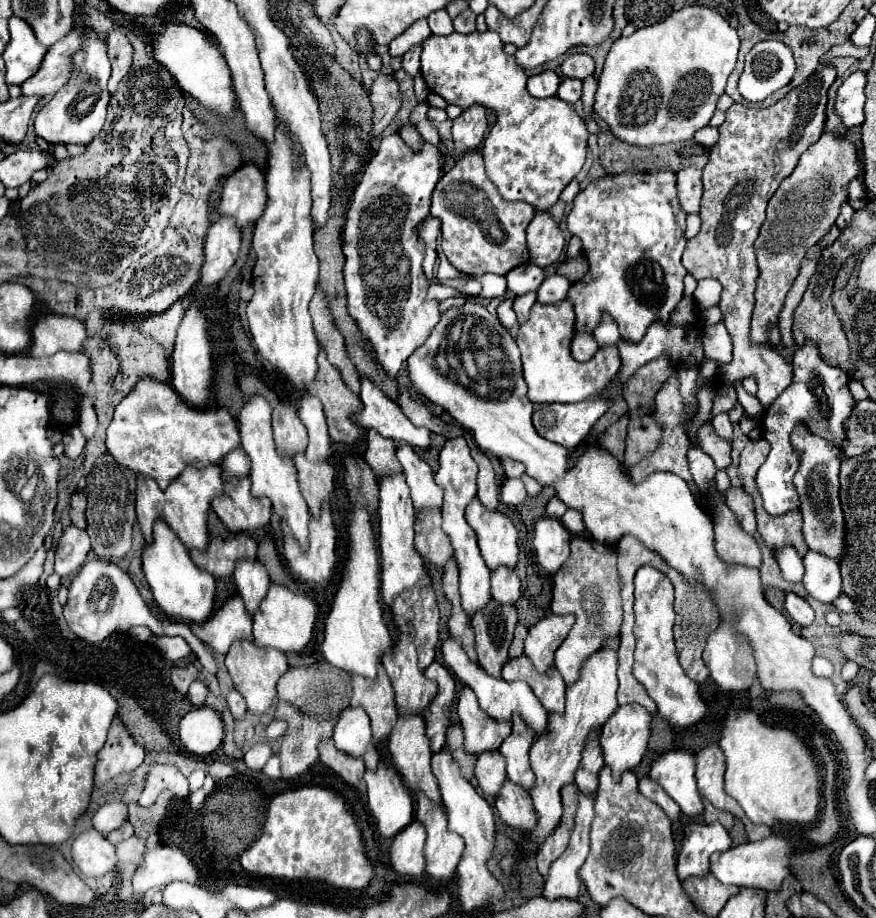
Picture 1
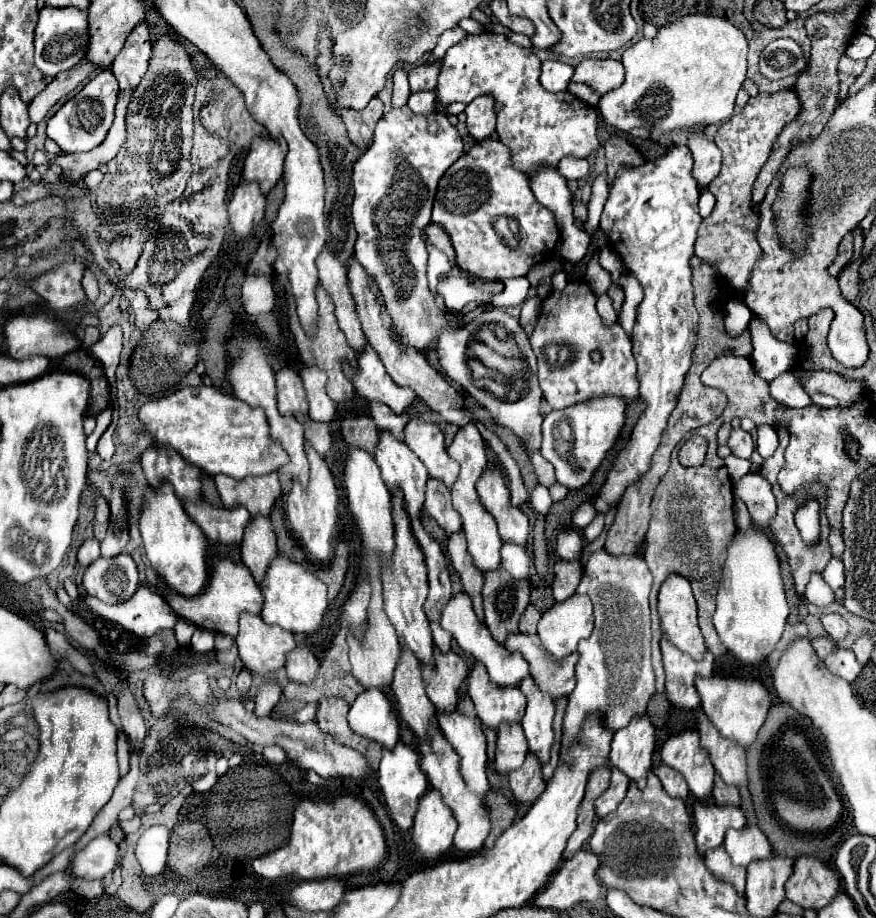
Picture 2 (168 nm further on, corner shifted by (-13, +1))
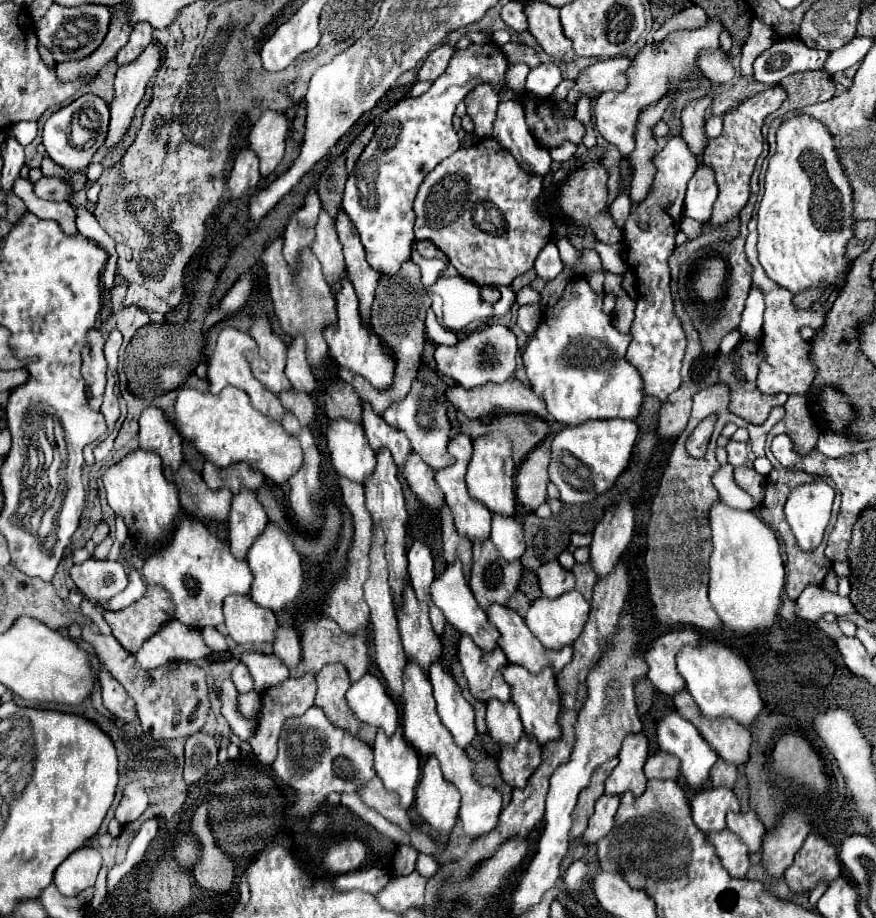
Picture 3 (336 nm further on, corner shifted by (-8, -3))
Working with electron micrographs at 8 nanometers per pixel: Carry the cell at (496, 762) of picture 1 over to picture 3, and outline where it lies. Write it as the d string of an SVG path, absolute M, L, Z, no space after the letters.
M488 700L486 726L496 744L516 744L522 736L522 720L512 702L500 704L500 700Z

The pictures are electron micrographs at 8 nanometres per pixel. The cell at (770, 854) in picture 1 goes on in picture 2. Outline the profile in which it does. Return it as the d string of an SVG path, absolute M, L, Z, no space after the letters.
M745 826L743 830L729 830L725 836L725 850L735 866L747 868L753 860L769 860L773 848L767 836L757 826Z

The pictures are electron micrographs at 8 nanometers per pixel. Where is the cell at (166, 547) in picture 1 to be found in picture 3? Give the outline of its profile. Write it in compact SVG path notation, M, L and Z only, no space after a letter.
M138 448L126 454L120 462L104 470L102 482L106 488L108 504L124 518L126 526L130 528L130 534L136 540L160 544L172 534L174 522L182 508L178 502L176 484L164 476L164 466L156 452L144 452L142 448Z

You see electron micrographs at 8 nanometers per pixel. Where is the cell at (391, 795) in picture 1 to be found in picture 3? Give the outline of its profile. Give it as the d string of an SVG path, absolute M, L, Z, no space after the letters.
M398 728L392 736L378 732L374 740L374 760L384 786L400 794L400 806L408 810L414 802L414 790L420 778L420 758L418 752L404 740L402 728Z

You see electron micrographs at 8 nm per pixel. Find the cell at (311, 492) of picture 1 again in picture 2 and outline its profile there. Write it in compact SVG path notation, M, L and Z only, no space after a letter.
M309 418L303 420L303 426L305 426L305 440L311 444L311 448L313 448L319 456L327 458L329 452L331 452L331 446L333 446L329 426L325 428L323 424L317 424L317 422L309 420Z

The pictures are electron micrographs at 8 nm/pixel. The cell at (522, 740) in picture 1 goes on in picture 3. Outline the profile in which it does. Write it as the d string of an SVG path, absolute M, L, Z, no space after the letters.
M506 664L504 666L504 680L512 688L512 702L520 708L520 718L524 724L524 732L534 734L540 744L546 744L550 740L560 738L560 724L558 724L558 714L560 714L560 690L556 688L556 676L552 668L544 668L540 674L532 674L520 664Z

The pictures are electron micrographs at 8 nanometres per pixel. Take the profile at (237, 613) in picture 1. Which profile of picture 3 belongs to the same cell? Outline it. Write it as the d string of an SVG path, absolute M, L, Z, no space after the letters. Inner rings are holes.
M180 516L180 524L176 524L176 536L172 536L172 544L168 548L160 548L160 552L152 552L142 568L142 576L148 584L164 586L176 604L176 620L192 628L220 626L224 622L222 602L228 594L250 594L252 572L246 560L236 560L230 552L230 544L214 536L206 530L200 520L192 520L192 516ZM186 578L196 580L198 592L190 592L186 588Z

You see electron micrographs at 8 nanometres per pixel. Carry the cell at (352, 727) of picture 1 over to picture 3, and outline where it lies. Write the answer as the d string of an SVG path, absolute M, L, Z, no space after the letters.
M364 674L360 682L354 682L346 692L346 700L362 722L382 728L388 736L398 728L398 706L374 674Z

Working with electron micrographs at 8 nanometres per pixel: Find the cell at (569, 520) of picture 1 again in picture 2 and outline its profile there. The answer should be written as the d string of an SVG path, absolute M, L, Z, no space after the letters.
M597 512L597 516L593 518L593 522L583 530L583 536L585 536L589 542L593 542L593 540L601 534L601 530L603 530L603 514Z

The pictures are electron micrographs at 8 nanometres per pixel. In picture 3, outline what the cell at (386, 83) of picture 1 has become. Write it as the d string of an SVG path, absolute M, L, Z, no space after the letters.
M442 44L436 50L432 50L428 60L424 62L424 66L418 72L418 80L436 80L438 76L442 76L444 70L448 68L450 58L454 56L454 52L456 52L456 48L448 46L448 44Z

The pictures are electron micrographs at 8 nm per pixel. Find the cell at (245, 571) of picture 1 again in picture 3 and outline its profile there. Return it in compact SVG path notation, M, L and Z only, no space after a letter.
M238 492L232 496L232 516L228 516L230 550L236 558L246 558L252 540L264 530L268 516L256 498L256 492Z

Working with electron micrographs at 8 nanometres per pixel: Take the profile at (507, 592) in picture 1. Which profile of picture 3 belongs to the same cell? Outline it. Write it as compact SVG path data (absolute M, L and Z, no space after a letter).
M492 514L492 532L490 540L498 548L504 560L518 560L526 548L524 530L516 518L510 516L494 516Z

